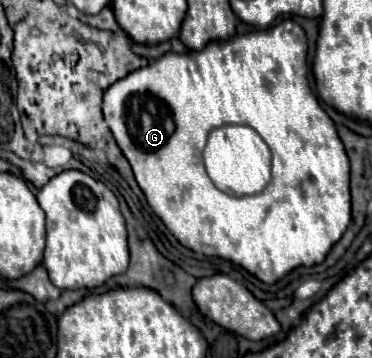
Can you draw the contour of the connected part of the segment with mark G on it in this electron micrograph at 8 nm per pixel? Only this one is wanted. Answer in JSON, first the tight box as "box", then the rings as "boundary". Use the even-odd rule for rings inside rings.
{"box":[104,20,350,284],"boundary":[[[282,20],[276,26],[270,26],[268,30],[254,30],[242,36],[234,36],[226,42],[210,42],[202,52],[184,52],[184,54],[176,54],[176,52],[168,52],[162,58],[158,58],[156,62],[148,64],[146,68],[140,68],[138,72],[128,74],[126,78],[114,82],[106,92],[104,92],[104,118],[118,142],[118,146],[122,148],[124,156],[128,158],[136,182],[142,188],[150,208],[154,210],[154,214],[168,226],[168,230],[178,238],[178,242],[198,254],[206,254],[206,256],[216,256],[216,258],[224,258],[230,260],[242,268],[246,268],[252,276],[256,276],[258,280],[262,280],[264,284],[274,284],[278,282],[282,276],[286,276],[290,270],[298,268],[298,266],[314,266],[320,264],[326,254],[330,252],[330,248],[340,240],[340,236],[344,234],[344,230],[350,224],[350,165],[348,156],[342,148],[342,142],[336,134],[336,126],[330,120],[330,116],[322,110],[322,106],[318,104],[316,96],[310,90],[310,82],[308,82],[308,64],[306,64],[306,34],[304,30],[294,22],[294,20]],[[226,124],[246,124],[250,128],[254,128],[264,142],[270,146],[272,150],[272,182],[264,188],[264,192],[256,194],[256,196],[228,196],[224,192],[220,192],[212,180],[206,174],[204,162],[202,162],[202,150],[206,144],[206,138],[210,134],[210,130],[226,126]]]}

